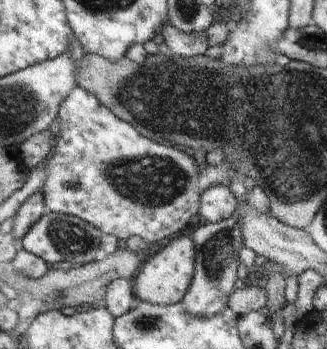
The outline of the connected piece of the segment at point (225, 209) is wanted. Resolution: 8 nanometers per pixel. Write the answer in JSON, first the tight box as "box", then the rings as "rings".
{"box":[197,184,239,223],"rings":[[[214,184],[202,192],[201,211],[197,215],[199,219],[215,223],[230,218],[236,212],[239,203],[228,187],[224,184]]]}

